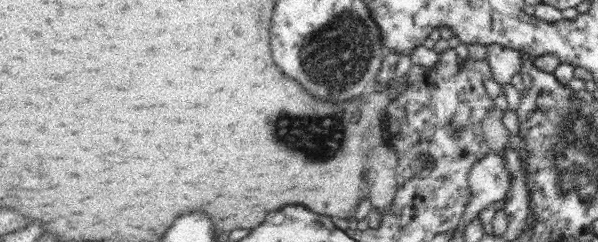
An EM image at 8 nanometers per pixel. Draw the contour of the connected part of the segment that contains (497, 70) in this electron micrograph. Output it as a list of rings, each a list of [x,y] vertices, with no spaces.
[[[502,44],[487,45],[488,63],[492,67],[494,80],[504,84],[512,84],[512,78],[522,70],[524,66],[523,52],[504,46]]]

